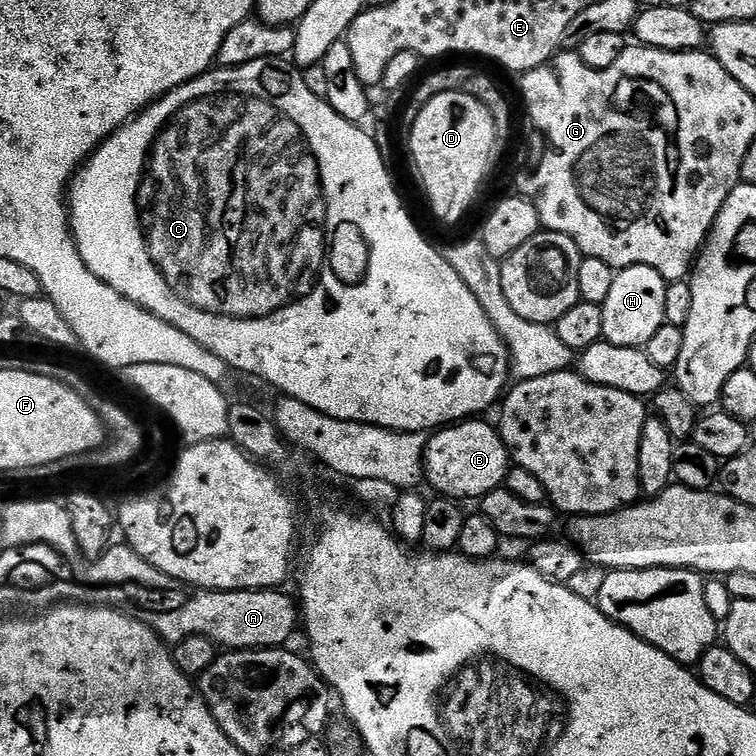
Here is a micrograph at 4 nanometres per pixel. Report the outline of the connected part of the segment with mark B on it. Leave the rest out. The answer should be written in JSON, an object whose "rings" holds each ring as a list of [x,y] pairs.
{"rings":[[[469,418],[459,424],[433,431],[428,436],[428,445],[424,451],[424,478],[427,487],[432,487],[433,493],[457,502],[464,500],[479,501],[480,497],[490,494],[490,490],[501,487],[508,477],[510,457],[502,442],[499,431],[487,424],[484,418]]]}

